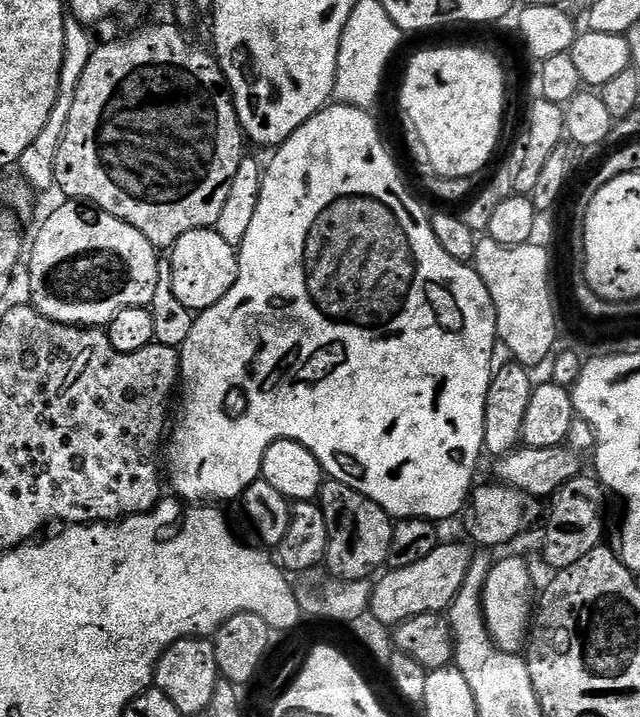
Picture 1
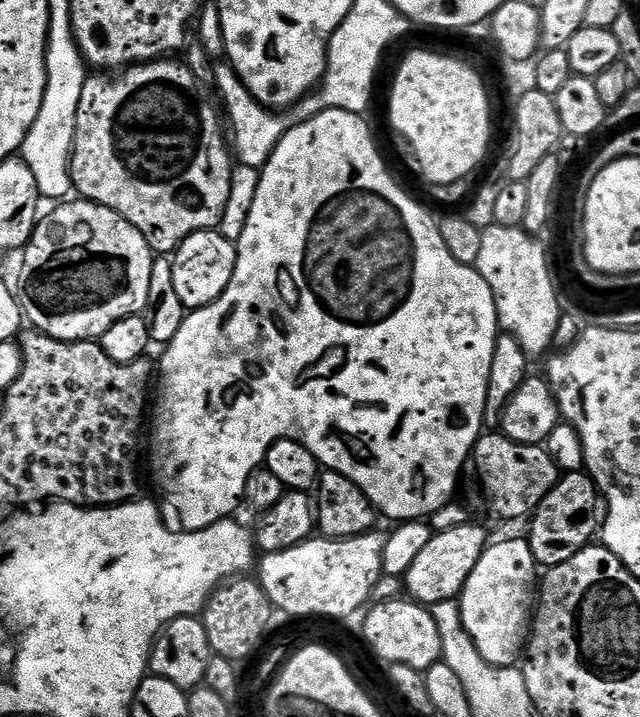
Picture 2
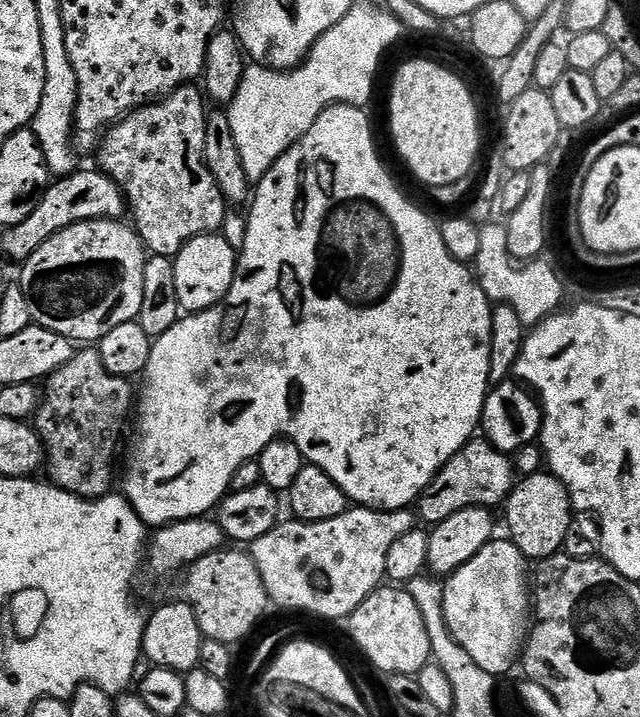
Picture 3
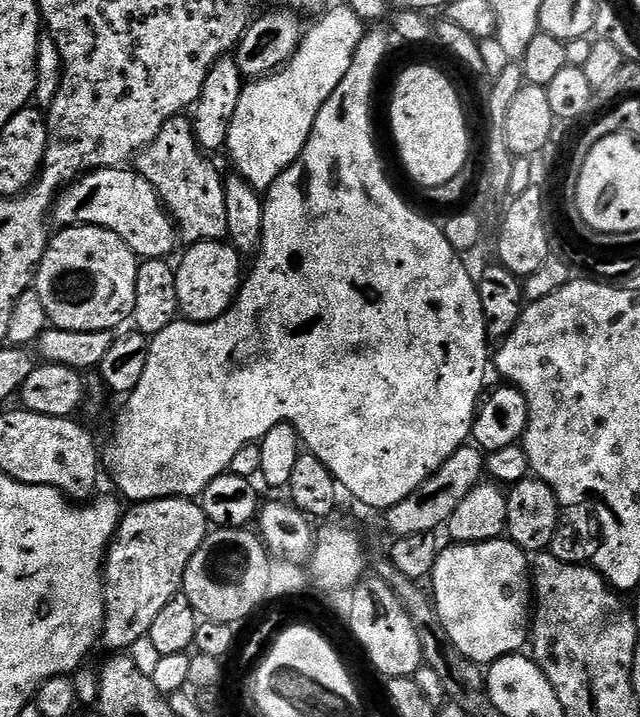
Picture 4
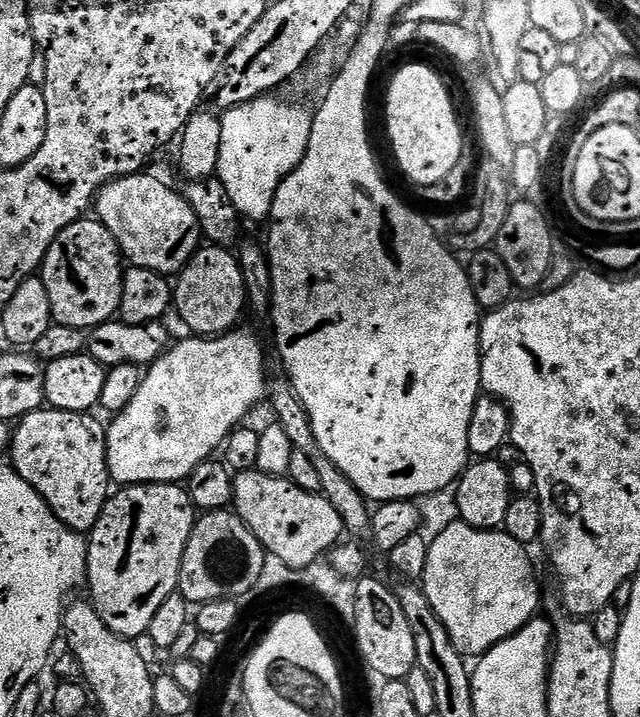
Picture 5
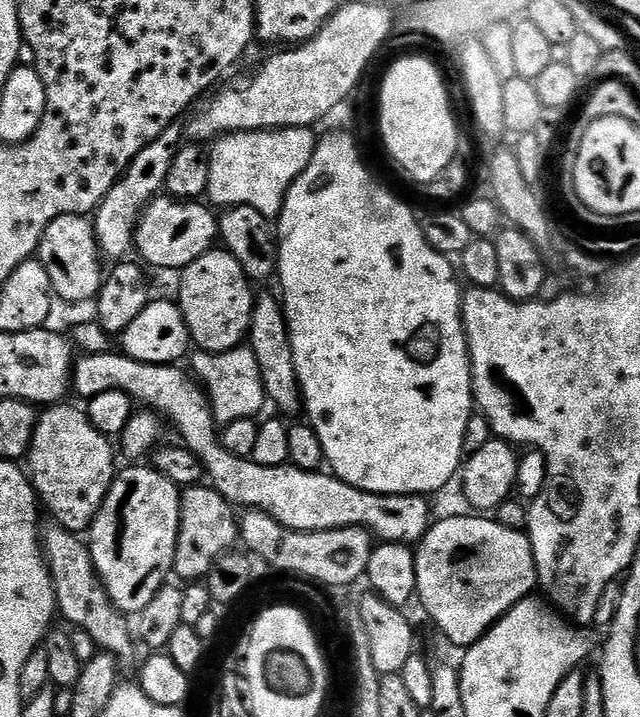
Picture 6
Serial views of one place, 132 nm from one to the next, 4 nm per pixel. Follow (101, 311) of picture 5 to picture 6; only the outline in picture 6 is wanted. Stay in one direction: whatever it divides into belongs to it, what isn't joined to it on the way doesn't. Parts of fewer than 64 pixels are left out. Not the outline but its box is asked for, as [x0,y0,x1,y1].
[38,216,106,304]

